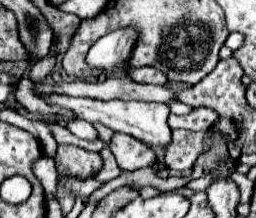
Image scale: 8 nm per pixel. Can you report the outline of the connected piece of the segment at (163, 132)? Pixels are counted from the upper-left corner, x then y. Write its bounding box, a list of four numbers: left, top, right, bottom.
[43,95,171,147]

